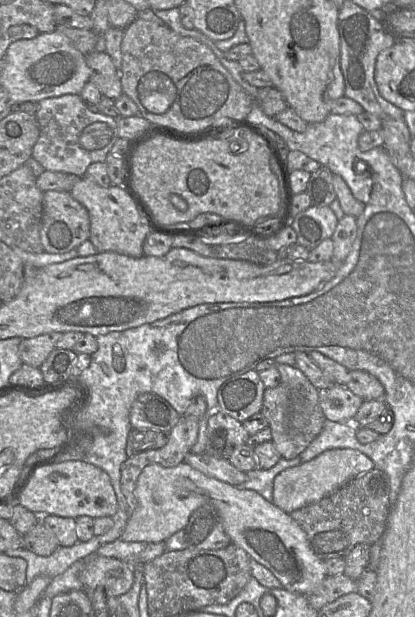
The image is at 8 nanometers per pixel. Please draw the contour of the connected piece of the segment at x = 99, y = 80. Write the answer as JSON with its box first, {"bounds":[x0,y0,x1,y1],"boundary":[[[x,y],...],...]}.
{"bounds":[85,50,123,99],"boundary":[[[94,50],[85,57],[90,69],[89,80],[98,87],[102,95],[116,99],[123,94],[120,69],[115,67],[109,54]]]}

